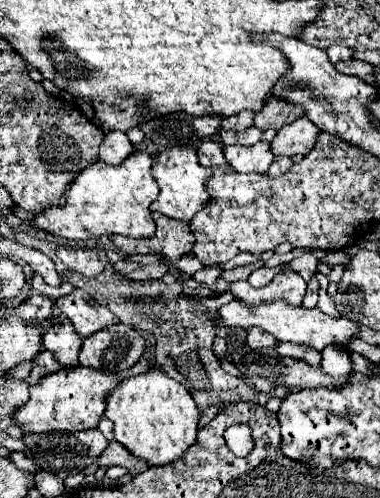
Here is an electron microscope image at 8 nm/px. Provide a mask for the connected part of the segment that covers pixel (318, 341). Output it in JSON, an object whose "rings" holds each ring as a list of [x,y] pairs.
{"rings":[[[233,299],[215,313],[215,323],[225,329],[249,329],[253,325],[271,333],[277,341],[291,341],[297,345],[307,345],[317,351],[327,345],[343,345],[349,337],[357,335],[357,323],[351,319],[335,319],[325,315],[321,309],[305,309],[301,305],[289,305],[287,301],[265,301],[263,305],[247,305],[241,299]]]}

